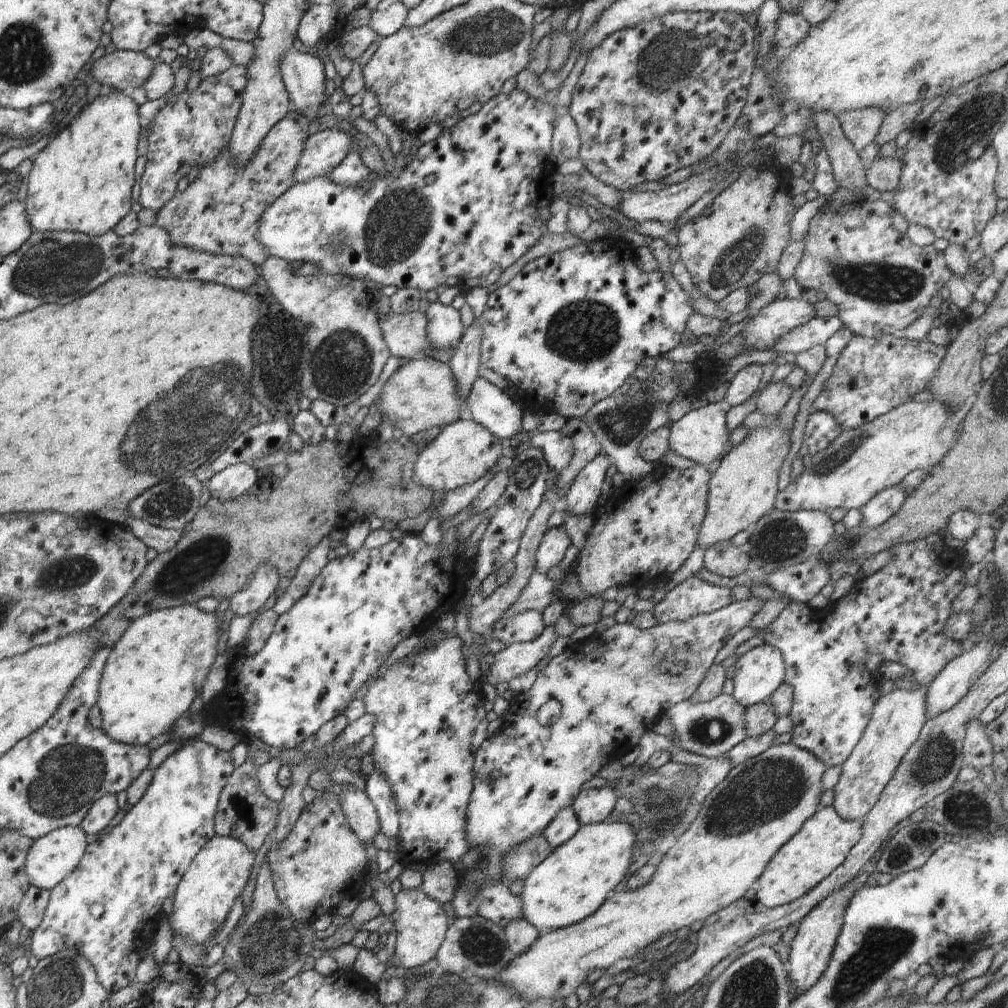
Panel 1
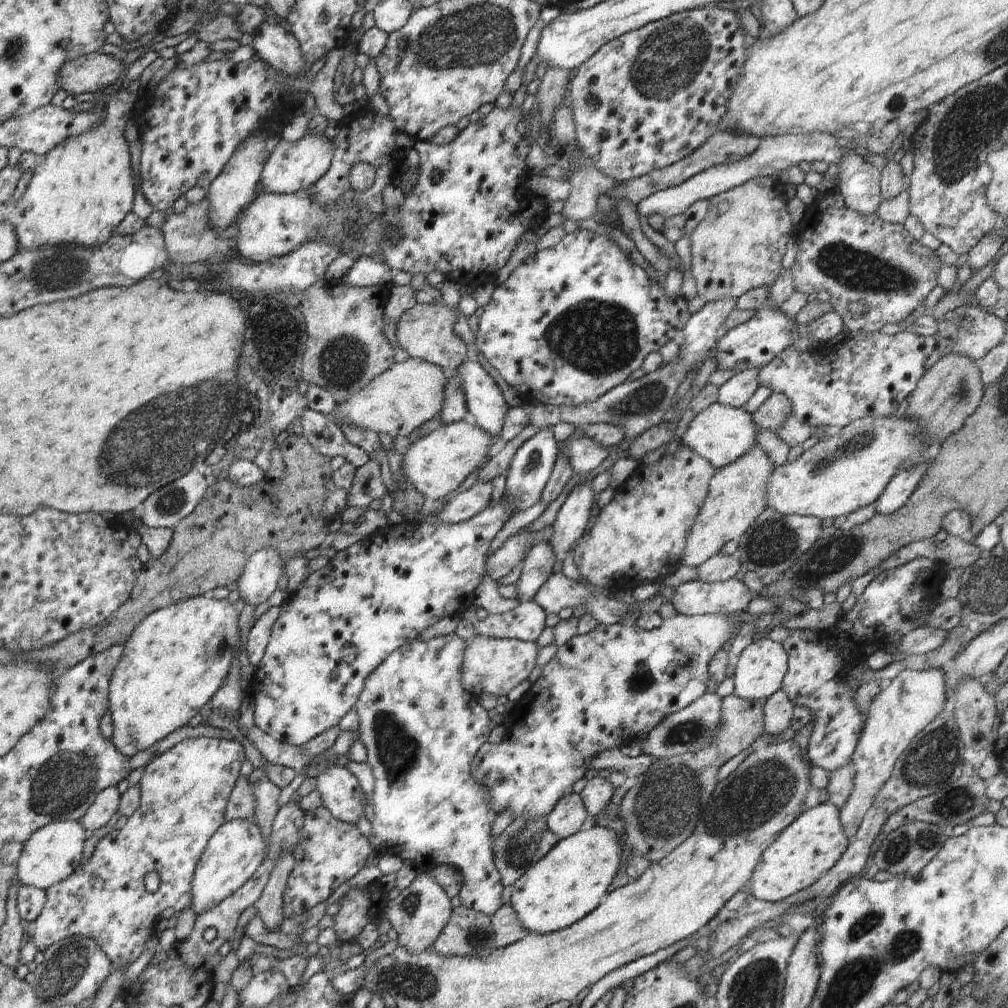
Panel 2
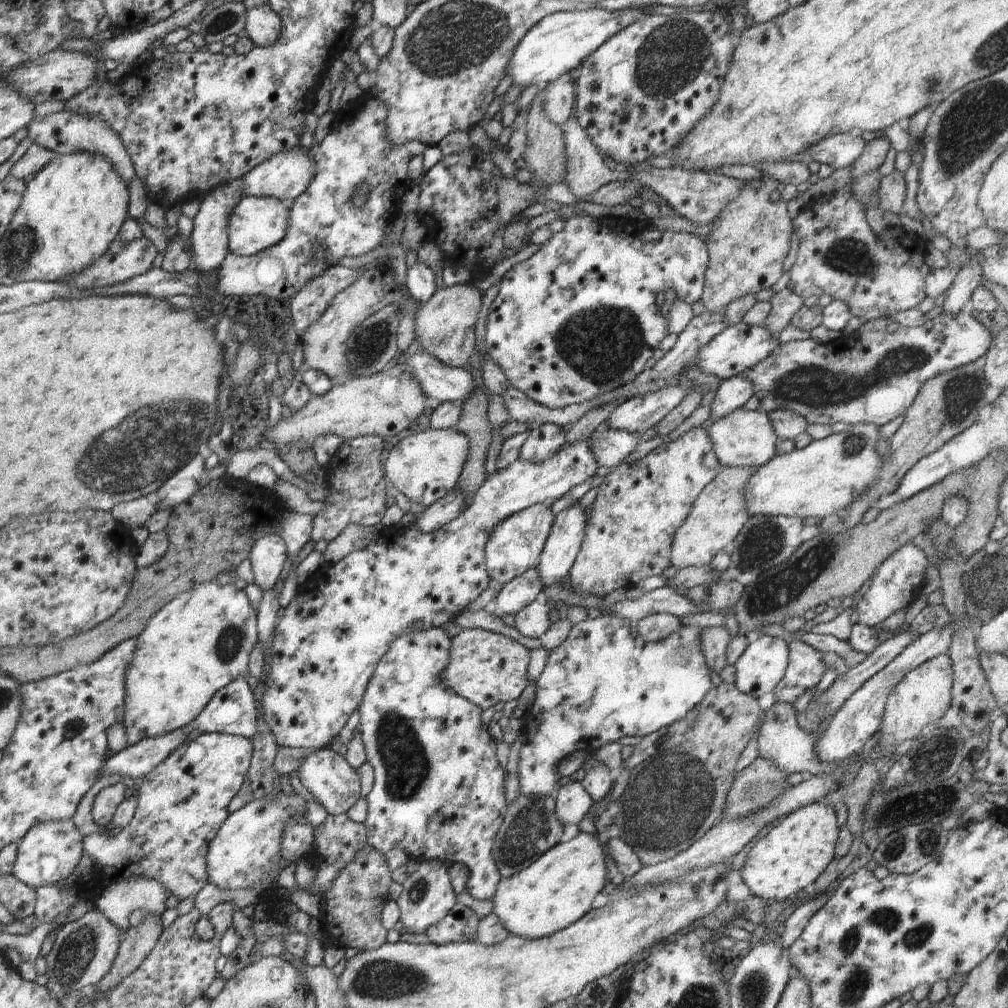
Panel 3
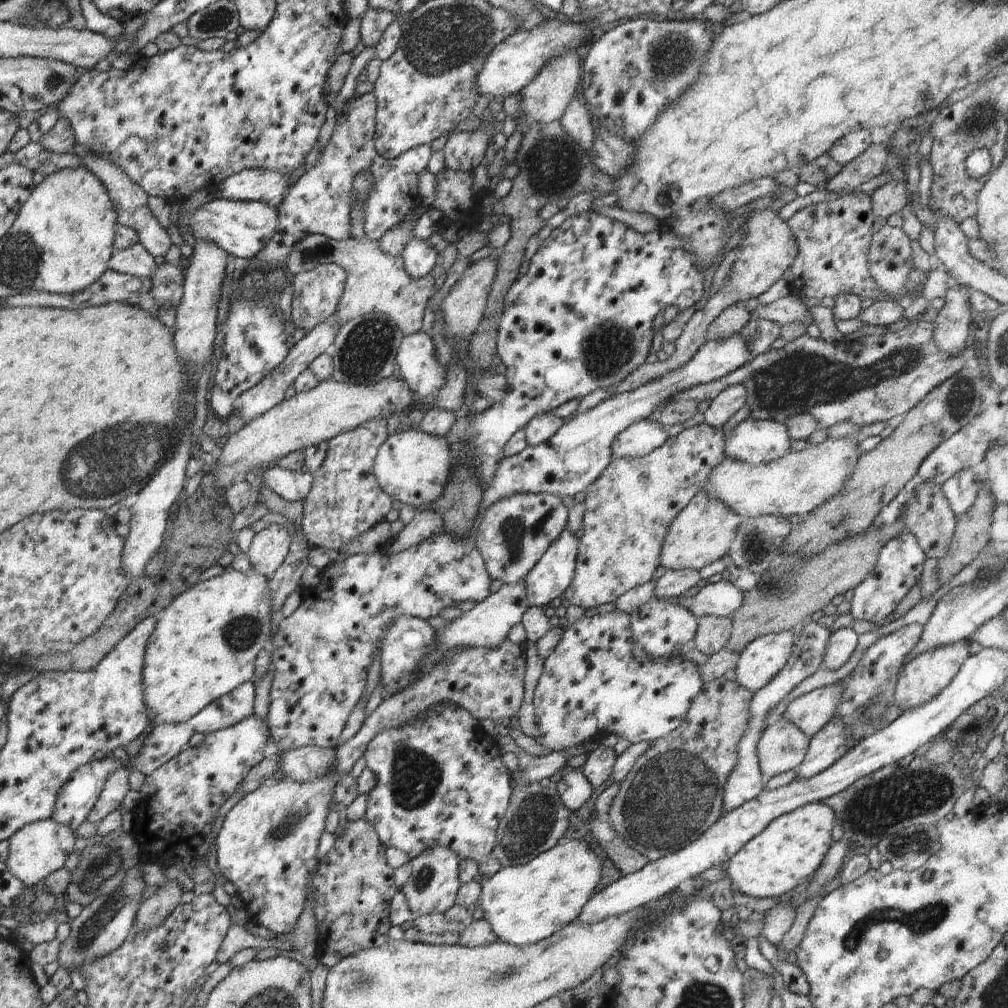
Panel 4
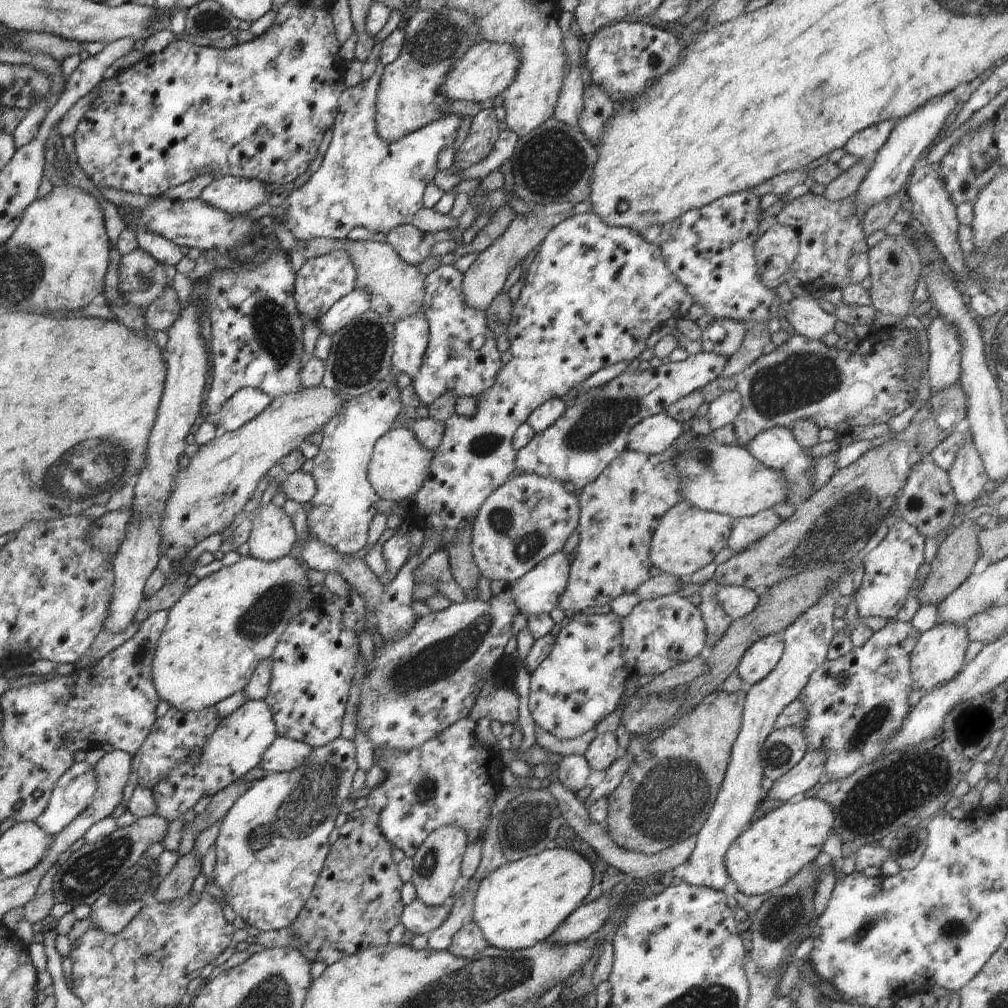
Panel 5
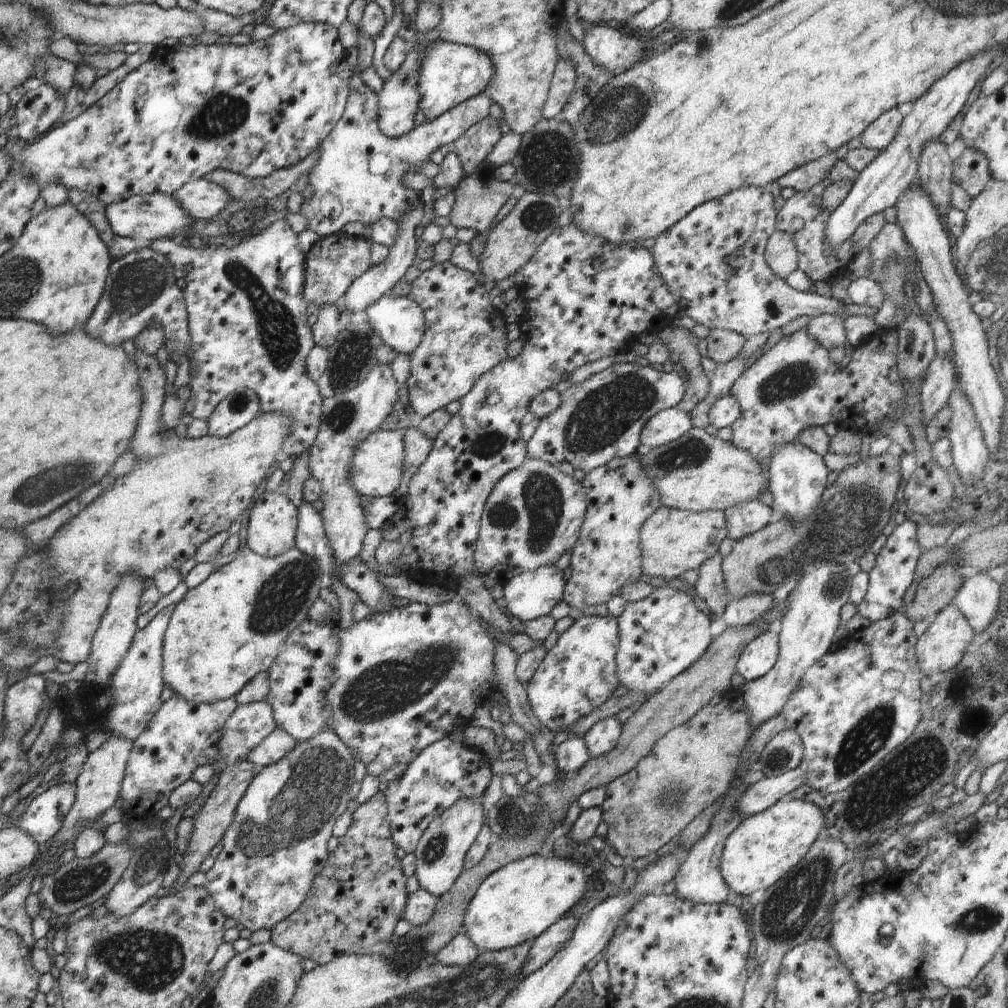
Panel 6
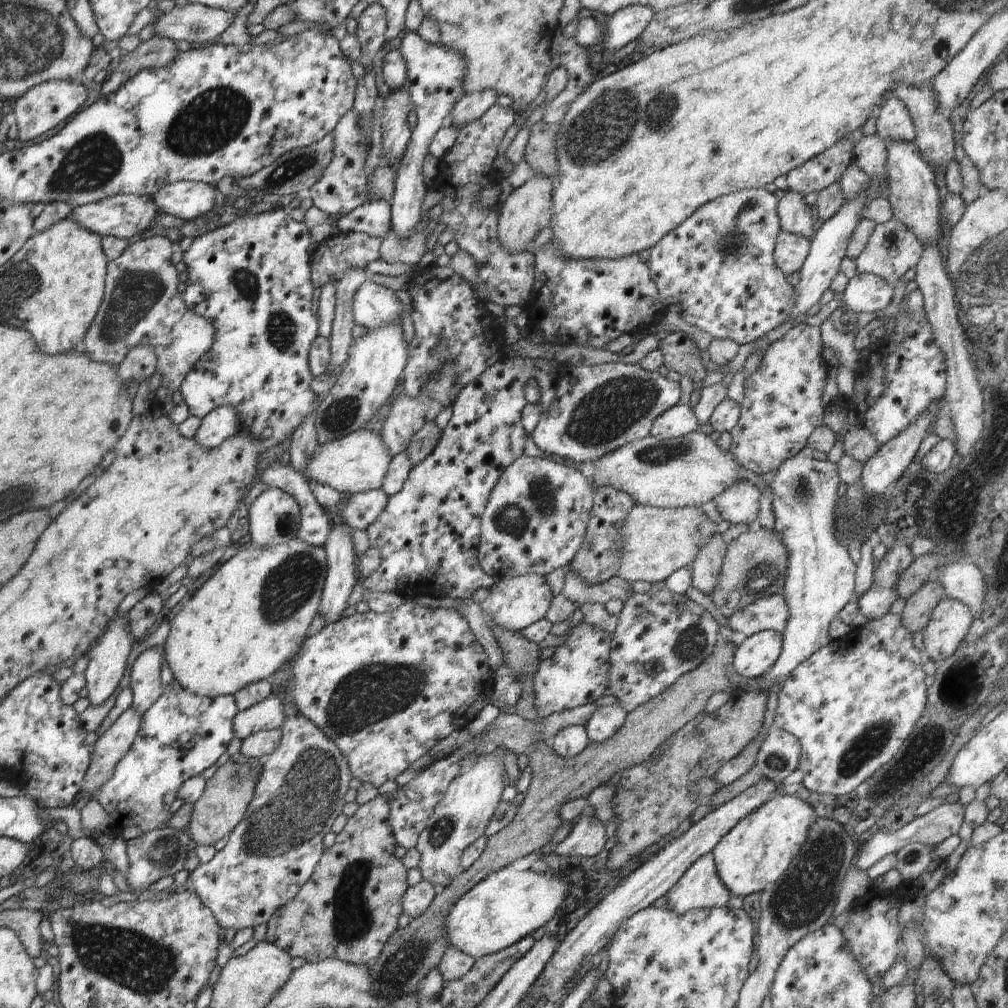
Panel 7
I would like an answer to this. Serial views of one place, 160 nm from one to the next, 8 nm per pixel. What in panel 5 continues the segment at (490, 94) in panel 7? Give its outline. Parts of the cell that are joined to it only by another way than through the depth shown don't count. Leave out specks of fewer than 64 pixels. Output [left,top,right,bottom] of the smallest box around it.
[280,60,462,243]

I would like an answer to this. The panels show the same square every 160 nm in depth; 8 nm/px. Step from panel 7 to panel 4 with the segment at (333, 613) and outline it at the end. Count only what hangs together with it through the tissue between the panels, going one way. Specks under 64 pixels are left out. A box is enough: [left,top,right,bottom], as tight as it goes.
[300,418,393,551]

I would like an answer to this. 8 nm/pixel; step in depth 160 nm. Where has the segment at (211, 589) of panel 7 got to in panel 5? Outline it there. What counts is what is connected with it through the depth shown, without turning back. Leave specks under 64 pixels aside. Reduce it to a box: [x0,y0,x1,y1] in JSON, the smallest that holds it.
[151,554,308,713]

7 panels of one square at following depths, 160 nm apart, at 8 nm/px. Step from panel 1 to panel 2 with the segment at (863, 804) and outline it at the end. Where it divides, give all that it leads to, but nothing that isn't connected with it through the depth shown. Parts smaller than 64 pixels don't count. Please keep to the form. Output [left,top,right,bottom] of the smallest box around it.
[839,666,949,842]

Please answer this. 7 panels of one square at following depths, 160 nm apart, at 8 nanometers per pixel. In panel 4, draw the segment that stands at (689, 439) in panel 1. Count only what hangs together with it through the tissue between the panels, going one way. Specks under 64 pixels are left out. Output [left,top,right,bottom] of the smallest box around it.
[724,418,791,464]

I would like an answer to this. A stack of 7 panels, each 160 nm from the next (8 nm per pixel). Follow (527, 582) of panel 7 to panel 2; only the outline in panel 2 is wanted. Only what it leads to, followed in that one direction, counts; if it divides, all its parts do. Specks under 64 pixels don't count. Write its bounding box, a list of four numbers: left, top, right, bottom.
[549,481,596,559]

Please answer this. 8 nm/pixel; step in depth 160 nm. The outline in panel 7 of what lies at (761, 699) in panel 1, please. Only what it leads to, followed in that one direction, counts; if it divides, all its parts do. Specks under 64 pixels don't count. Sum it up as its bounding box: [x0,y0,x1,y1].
[731,630,782,680]

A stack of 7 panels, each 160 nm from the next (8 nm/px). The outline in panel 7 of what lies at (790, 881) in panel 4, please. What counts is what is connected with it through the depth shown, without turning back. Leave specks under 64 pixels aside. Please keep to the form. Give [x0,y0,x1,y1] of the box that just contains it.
[710,794,817,897]

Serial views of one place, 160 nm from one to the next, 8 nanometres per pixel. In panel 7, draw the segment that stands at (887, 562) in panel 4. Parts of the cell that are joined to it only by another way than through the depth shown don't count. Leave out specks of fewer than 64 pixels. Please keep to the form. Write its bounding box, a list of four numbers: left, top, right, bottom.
[857,540,915,621]

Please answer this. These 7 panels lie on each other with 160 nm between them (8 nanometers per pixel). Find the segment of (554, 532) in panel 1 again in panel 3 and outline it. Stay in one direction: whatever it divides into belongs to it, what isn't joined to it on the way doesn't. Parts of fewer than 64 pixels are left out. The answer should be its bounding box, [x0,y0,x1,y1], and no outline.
[488,565,543,618]

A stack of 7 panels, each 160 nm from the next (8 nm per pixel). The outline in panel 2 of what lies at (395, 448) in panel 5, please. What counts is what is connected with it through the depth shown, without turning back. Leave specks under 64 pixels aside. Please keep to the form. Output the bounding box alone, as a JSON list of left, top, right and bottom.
[402,419,495,501]

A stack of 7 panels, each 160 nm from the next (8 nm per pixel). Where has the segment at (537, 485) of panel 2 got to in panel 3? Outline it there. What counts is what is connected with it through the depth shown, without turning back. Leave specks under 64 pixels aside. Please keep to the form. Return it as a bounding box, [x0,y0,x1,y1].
[519,423,565,464]

